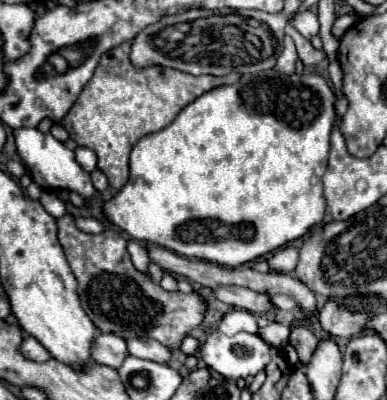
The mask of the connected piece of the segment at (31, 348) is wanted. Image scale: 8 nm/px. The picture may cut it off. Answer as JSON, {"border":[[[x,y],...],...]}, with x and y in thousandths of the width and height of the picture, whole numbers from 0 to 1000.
{"border":[[[72,840],[72,845],[57,850],[52,880],[57,880],[62,895],[88,900],[88,905],[119,905],[119,900],[129,900],[129,880],[93,845],[83,845],[83,840]]]}

